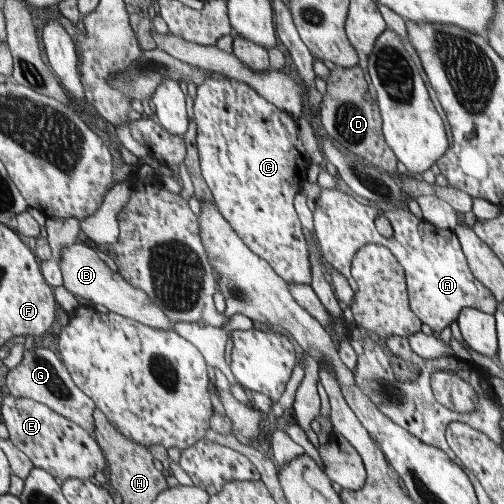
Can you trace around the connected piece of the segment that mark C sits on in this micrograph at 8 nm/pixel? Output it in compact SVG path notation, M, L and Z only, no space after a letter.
M219 74L207 77L198 86L193 110L198 124L202 175L214 194L214 201L221 214L233 225L253 252L272 264L279 276L288 282L310 285L310 244L295 206L295 197L301 192L301 186L306 181L303 168L307 168L311 158L304 152L305 142L301 138L297 117L267 101L260 96L257 89L248 84Z

